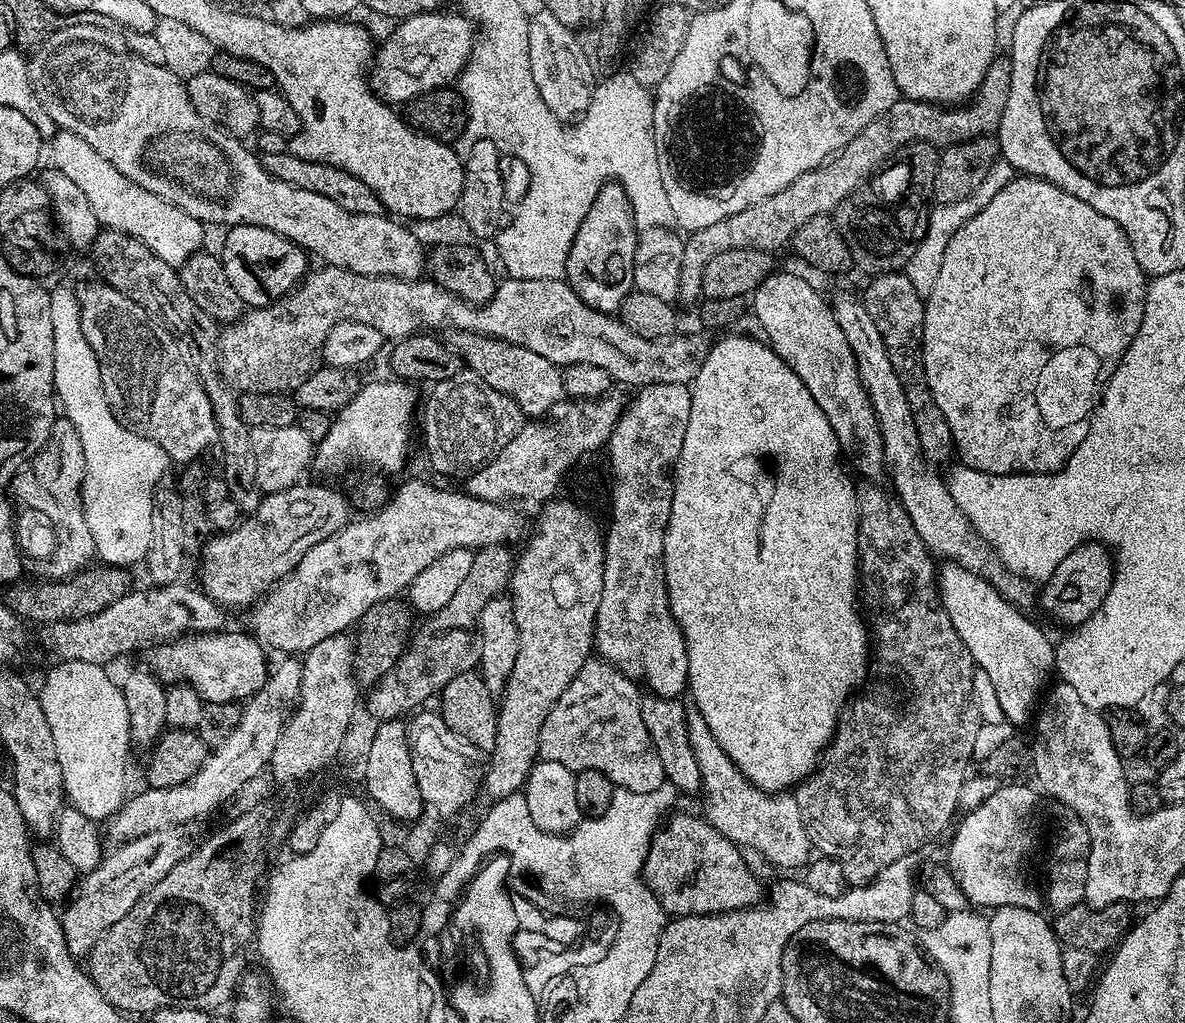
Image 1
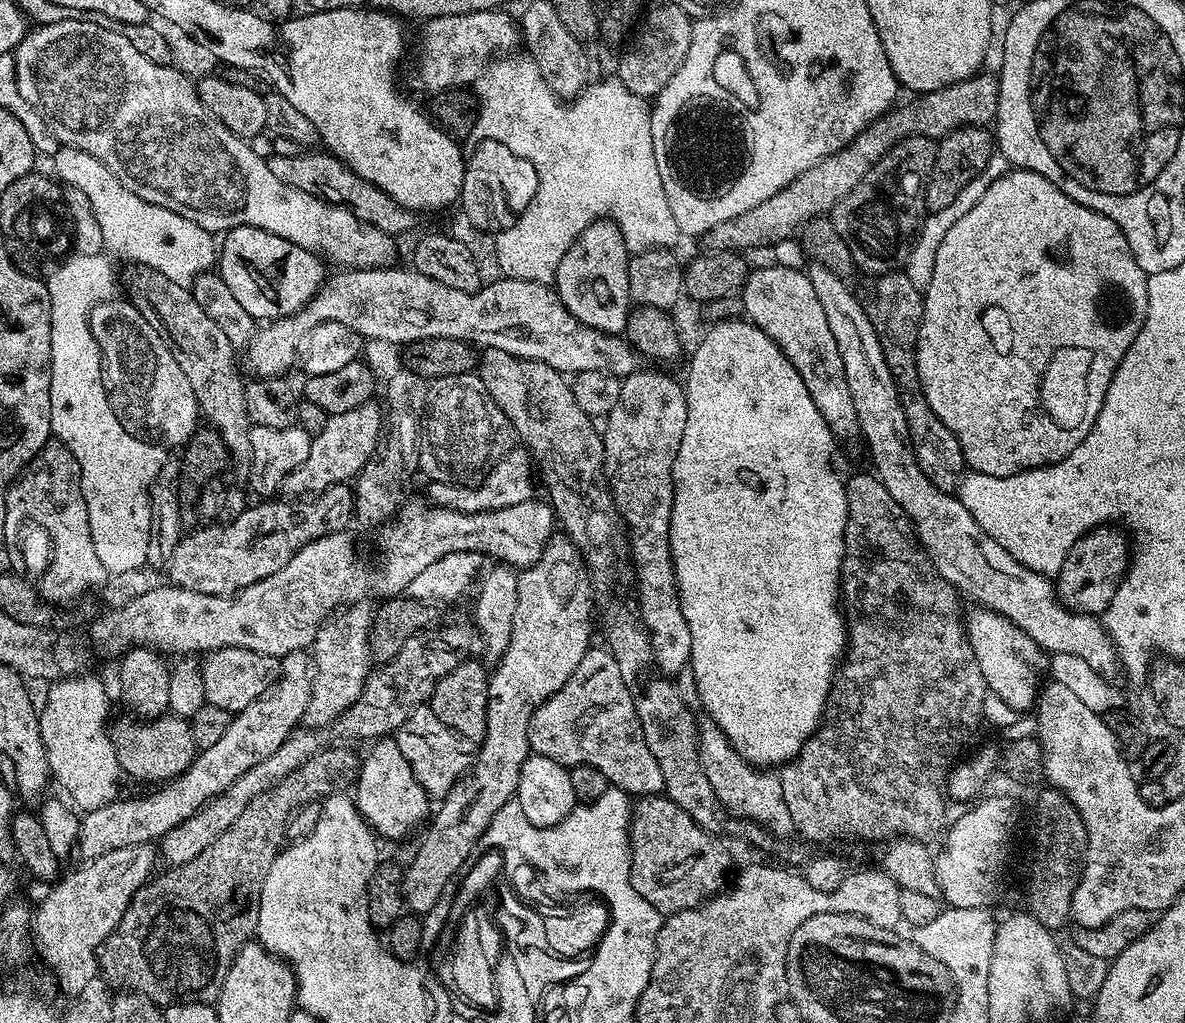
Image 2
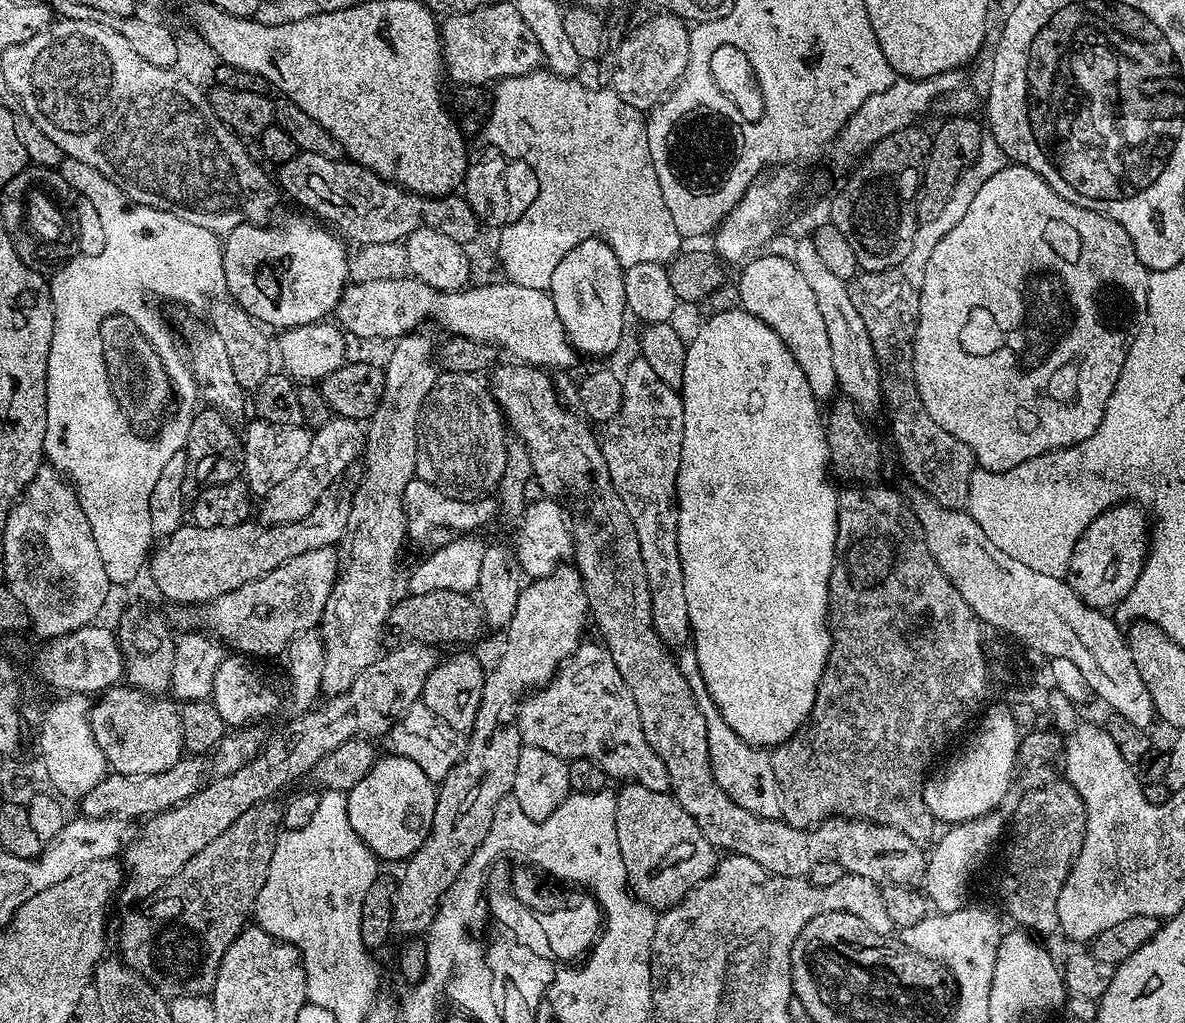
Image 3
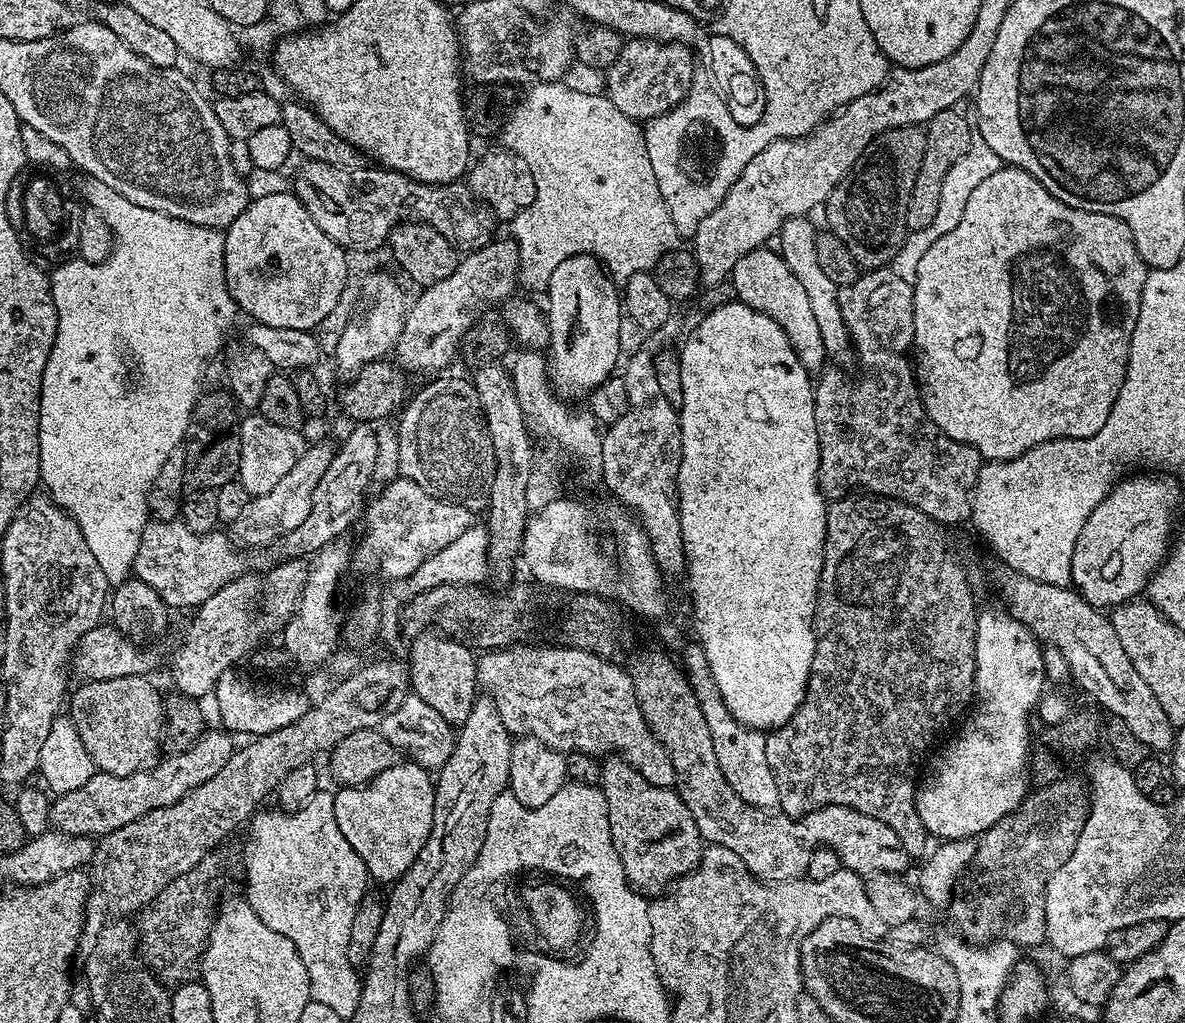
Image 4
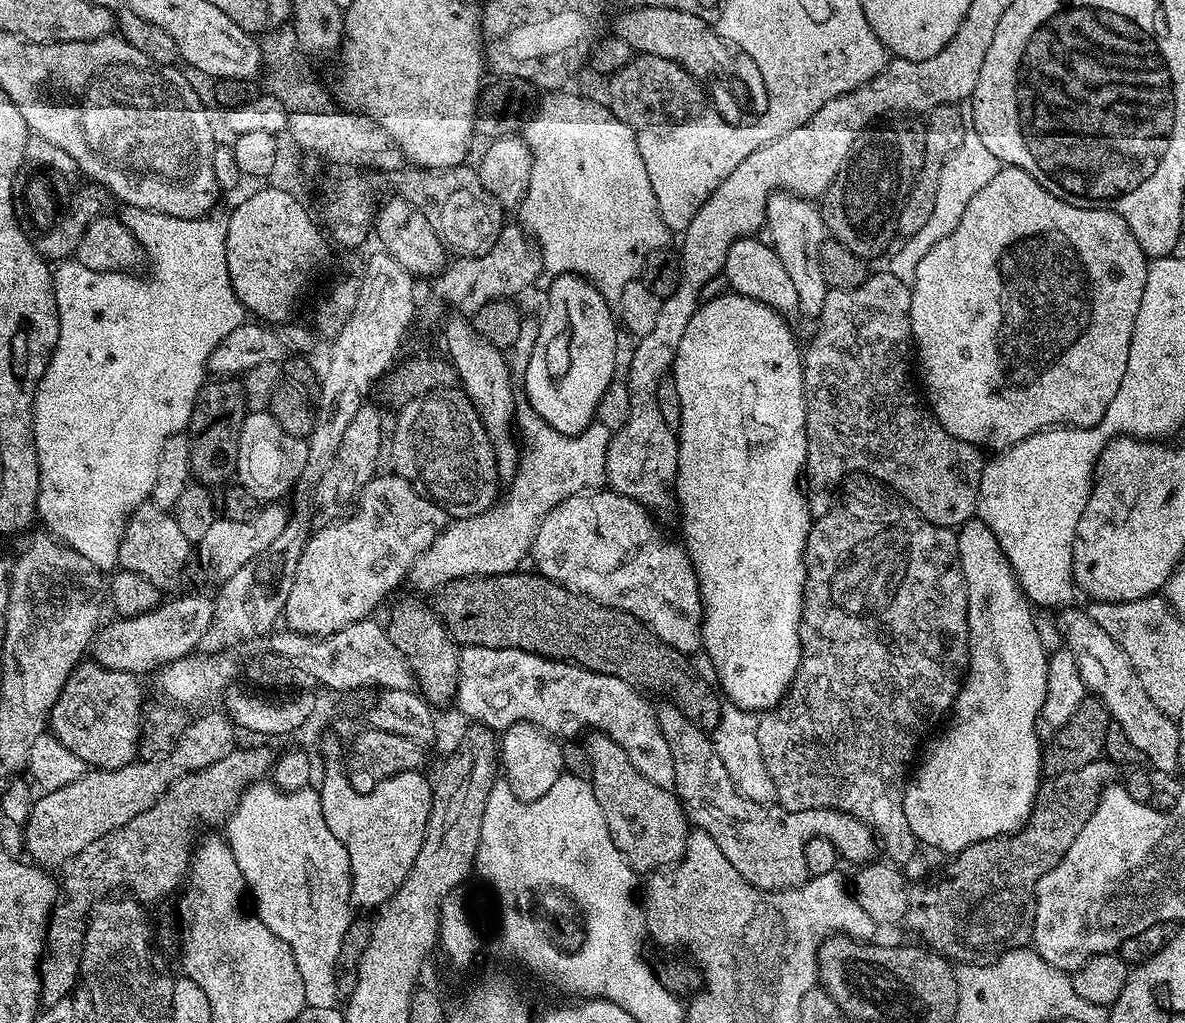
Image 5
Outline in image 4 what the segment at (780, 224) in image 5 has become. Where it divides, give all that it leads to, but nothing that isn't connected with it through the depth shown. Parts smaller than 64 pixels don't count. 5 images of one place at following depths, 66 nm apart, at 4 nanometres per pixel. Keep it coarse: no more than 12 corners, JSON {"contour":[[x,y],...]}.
{"contour":[[795,216],[778,251],[810,296],[825,353],[850,356],[838,285],[818,266],[818,228]]}

